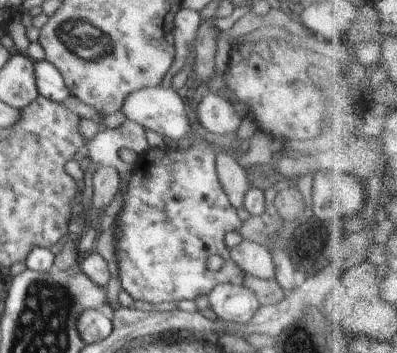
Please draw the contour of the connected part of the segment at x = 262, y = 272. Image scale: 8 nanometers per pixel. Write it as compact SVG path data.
M244 239L230 248L234 262L245 272L264 280L274 278L274 263L270 251L257 242Z

